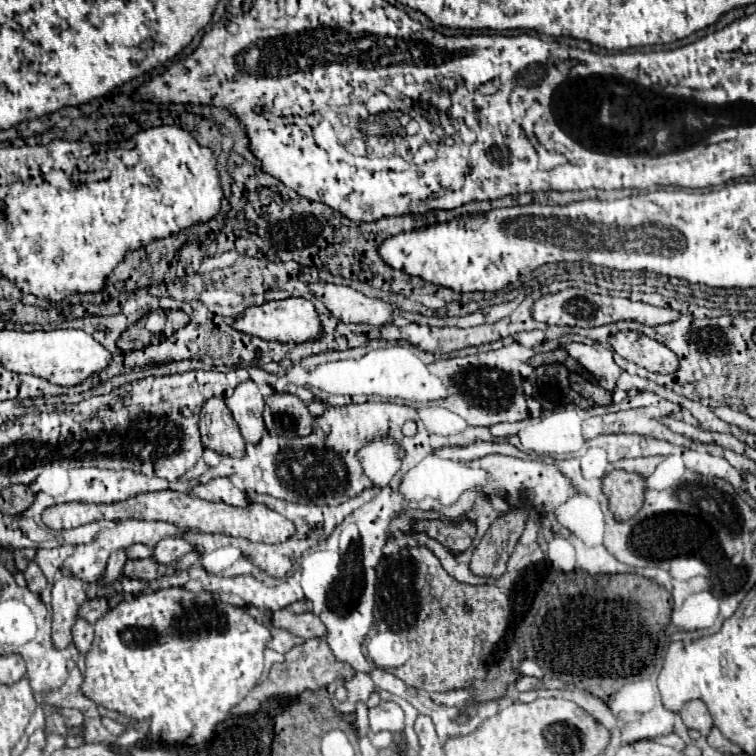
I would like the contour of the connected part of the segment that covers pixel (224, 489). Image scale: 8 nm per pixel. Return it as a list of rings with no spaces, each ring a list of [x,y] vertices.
[[[214,478],[208,484],[198,484],[192,494],[208,502],[226,502],[238,508],[246,508],[250,504],[246,492],[236,488],[228,478]]]

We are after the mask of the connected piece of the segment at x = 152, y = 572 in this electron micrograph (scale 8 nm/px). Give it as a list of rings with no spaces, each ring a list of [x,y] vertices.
[[[150,558],[128,560],[124,564],[122,576],[124,578],[134,578],[134,580],[154,580],[156,578],[156,570],[158,570],[158,564],[154,564],[154,560],[150,560]]]

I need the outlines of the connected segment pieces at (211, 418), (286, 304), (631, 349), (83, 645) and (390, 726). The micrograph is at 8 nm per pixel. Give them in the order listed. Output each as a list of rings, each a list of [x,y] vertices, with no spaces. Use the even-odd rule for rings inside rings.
[[[224,398],[206,400],[200,414],[200,432],[202,432],[202,444],[206,448],[232,458],[244,456],[246,442]]]
[[[304,298],[274,300],[274,302],[266,302],[262,306],[250,306],[238,320],[234,320],[232,328],[240,330],[244,334],[250,334],[250,336],[258,336],[262,340],[284,342],[284,344],[312,342],[322,336],[322,324],[320,324],[318,312],[316,312],[314,304]]]
[[[618,332],[610,338],[610,344],[624,360],[634,362],[648,372],[674,374],[678,370],[678,356],[668,346],[638,332]]]
[[[78,618],[74,628],[72,628],[72,634],[74,634],[74,646],[78,648],[78,652],[86,654],[92,646],[92,638],[94,638],[94,628],[92,624],[88,624],[86,620]]]
[[[382,702],[368,712],[372,732],[388,730],[392,734],[404,730],[404,712],[394,702]]]

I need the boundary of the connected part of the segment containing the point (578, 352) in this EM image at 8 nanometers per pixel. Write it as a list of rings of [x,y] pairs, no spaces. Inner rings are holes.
[[[572,342],[568,346],[564,346],[566,352],[576,358],[590,374],[594,374],[594,378],[598,380],[598,384],[606,390],[614,390],[618,376],[620,376],[620,366],[612,360],[612,350],[606,348],[594,348],[588,344],[578,344]]]

